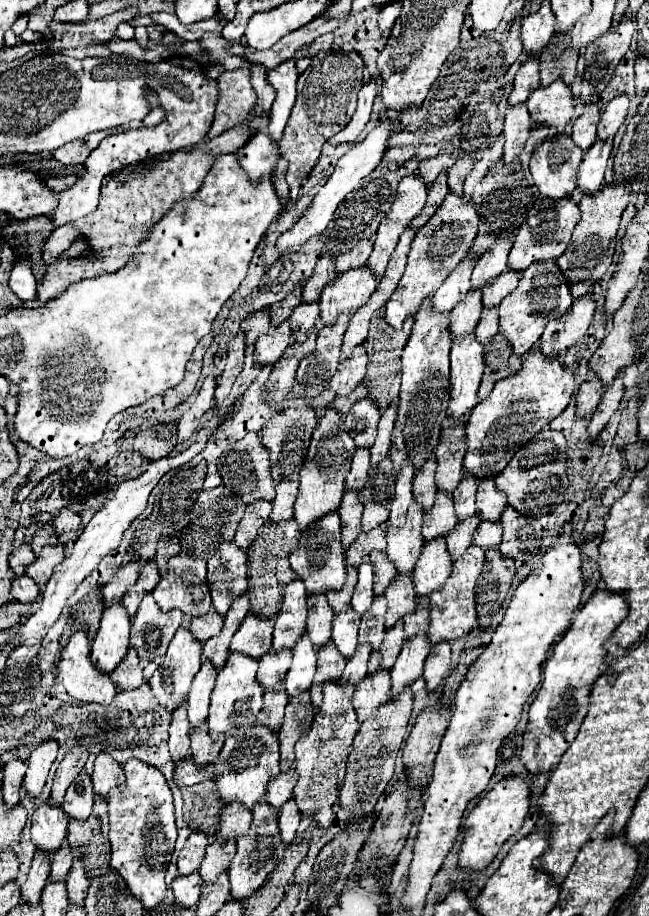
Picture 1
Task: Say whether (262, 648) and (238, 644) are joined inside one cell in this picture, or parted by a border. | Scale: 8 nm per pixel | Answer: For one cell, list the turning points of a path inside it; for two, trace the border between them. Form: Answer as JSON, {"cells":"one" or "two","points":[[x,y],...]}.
{"cells":"one","points":[[250,645]]}

